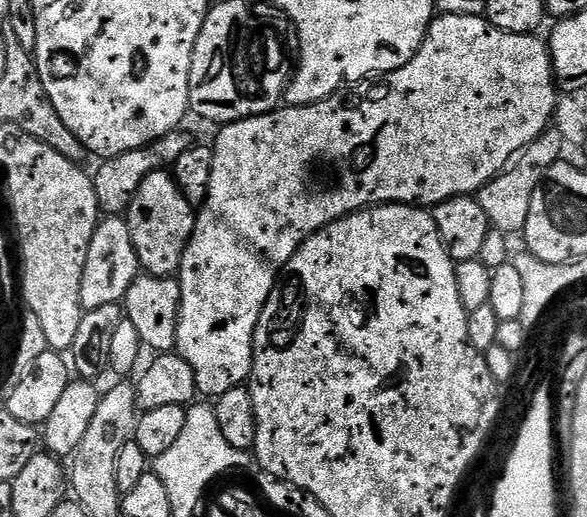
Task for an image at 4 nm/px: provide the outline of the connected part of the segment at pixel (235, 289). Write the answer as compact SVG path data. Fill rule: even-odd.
M447 16L434 17L429 31L415 56L403 68L384 75L374 88L373 94L345 94L338 92L329 98L310 106L290 106L272 110L270 114L260 114L254 118L244 118L238 122L222 125L217 134L217 142L212 143L215 164L211 164L211 184L207 188L205 202L196 211L195 228L191 240L183 252L179 271L181 283L181 303L179 304L179 324L177 325L176 353L191 366L195 372L195 384L198 395L216 400L223 392L231 388L245 386L253 372L253 337L259 324L259 316L275 288L281 270L295 256L295 252L315 232L340 218L346 218L357 210L367 206L396 204L399 206L419 206L432 208L443 204L443 200L467 198L476 195L492 178L500 174L527 144L550 129L554 121L559 97L558 87L553 76L553 61L549 55L548 45L540 42L537 34L512 34L495 28L489 19L482 16Z

